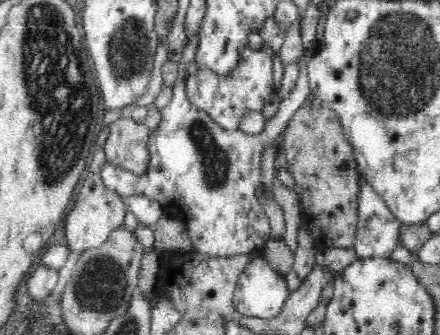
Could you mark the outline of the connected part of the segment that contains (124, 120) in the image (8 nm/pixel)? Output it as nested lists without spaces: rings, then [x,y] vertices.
[[[126,114],[119,116],[109,130],[103,148],[105,161],[130,173],[142,175],[149,163],[149,128],[136,123]]]

